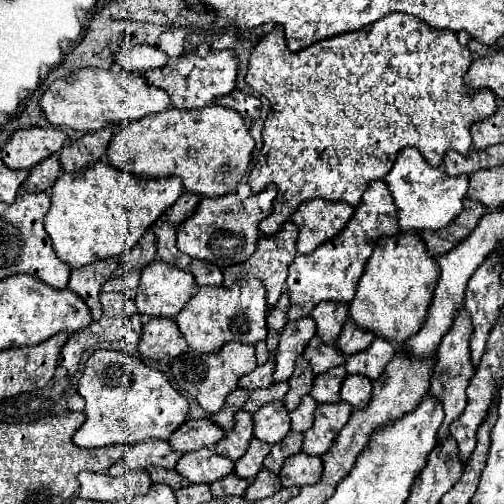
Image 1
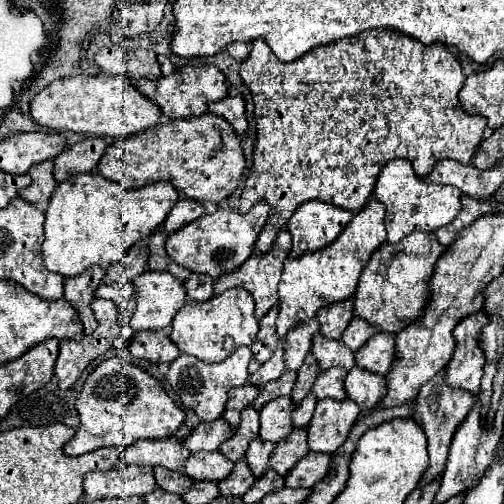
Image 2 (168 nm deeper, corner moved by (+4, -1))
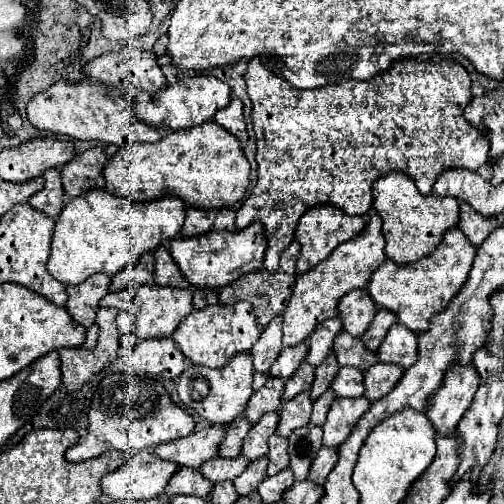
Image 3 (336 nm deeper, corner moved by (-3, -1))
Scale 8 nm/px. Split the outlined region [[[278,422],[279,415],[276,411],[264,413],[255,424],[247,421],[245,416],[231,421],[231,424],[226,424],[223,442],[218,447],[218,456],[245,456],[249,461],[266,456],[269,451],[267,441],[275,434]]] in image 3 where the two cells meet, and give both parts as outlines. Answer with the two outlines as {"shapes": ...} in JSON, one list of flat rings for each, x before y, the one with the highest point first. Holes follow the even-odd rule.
{"shapes":[[[276,411,264,413,259,421,251,424,251,428,243,440,240,456,245,456,249,461,256,461,259,457,266,456,269,451,267,441,275,434,279,422]],[[240,416,238,419,226,424,226,432,223,442,218,447,218,456,225,458,234,458,240,456,243,440,251,428,251,422]]]}

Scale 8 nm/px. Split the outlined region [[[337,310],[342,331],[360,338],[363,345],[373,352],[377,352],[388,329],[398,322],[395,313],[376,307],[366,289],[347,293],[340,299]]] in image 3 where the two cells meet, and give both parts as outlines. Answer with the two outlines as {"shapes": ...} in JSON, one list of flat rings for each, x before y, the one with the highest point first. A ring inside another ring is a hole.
{"shapes":[[[355,289,340,299,337,310,342,331,360,338,367,331,378,308,371,301,366,289]],[[378,308,367,331,360,337,361,342,363,345,367,346,367,349,370,351,377,352,388,329,390,329,395,322,398,322,395,313,388,311,388,309]]]}

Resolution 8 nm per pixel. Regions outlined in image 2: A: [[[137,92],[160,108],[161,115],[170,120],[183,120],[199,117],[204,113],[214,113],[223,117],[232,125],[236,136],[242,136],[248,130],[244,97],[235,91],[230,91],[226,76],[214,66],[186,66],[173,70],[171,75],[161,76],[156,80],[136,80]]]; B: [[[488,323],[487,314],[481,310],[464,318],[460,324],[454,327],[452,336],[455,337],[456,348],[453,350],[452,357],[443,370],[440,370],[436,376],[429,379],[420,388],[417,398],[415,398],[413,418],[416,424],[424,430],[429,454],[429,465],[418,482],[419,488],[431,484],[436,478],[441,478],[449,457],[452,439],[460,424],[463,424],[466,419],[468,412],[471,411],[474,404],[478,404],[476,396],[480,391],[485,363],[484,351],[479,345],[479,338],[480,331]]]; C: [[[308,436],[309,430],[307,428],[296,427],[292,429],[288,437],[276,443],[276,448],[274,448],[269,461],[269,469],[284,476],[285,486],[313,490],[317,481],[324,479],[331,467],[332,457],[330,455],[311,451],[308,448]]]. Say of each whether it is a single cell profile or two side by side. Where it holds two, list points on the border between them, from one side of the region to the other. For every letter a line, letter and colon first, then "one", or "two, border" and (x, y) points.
A: two, border (231, 92), (220, 100), (213, 101), (208, 106), (209, 111)
B: two, border (444, 368), (444, 380), (449, 386), (461, 388), (464, 391), (470, 392), (475, 397)
C: two, border (310, 451), (296, 464), (284, 476)

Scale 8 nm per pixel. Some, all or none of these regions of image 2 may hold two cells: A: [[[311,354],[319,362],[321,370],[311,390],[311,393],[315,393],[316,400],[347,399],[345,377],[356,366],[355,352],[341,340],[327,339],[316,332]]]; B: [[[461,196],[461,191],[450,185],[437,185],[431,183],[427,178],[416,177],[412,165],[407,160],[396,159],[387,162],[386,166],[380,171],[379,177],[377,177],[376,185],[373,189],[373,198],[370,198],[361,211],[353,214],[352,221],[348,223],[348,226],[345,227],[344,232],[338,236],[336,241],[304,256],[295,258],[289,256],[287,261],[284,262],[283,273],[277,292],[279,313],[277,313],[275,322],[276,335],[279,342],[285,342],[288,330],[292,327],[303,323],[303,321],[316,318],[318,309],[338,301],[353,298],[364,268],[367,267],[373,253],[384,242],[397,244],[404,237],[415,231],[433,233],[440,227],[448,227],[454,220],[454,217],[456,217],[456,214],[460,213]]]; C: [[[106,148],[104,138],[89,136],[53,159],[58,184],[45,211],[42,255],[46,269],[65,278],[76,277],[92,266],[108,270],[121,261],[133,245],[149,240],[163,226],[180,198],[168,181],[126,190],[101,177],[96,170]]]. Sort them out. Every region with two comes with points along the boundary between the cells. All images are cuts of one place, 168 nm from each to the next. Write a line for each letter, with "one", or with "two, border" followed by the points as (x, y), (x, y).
A: two, border (321, 370), (339, 365), (347, 371)
B: two, border (373, 198), (384, 206), (383, 224), (386, 241)
C: two, border (95, 171), (78, 173), (58, 183)

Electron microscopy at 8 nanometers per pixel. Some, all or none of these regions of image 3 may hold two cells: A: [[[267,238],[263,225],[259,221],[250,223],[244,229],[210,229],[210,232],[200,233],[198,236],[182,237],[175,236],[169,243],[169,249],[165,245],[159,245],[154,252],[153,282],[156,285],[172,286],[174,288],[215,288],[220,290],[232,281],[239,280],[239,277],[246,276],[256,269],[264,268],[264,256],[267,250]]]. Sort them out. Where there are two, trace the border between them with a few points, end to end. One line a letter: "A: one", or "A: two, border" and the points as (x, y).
A: two, border (168, 249), (170, 257), (191, 286)

